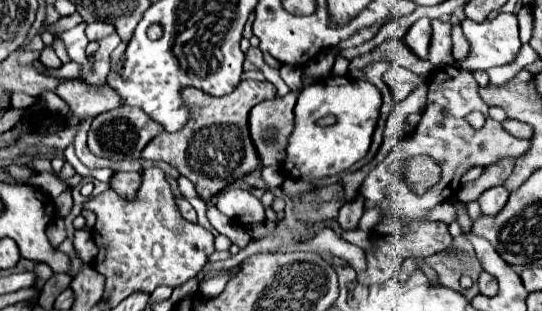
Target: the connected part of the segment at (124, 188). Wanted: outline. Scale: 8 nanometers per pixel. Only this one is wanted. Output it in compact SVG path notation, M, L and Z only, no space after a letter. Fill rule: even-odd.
M114 172L110 178L110 188L114 188L126 200L134 198L138 186L140 186L140 172Z

